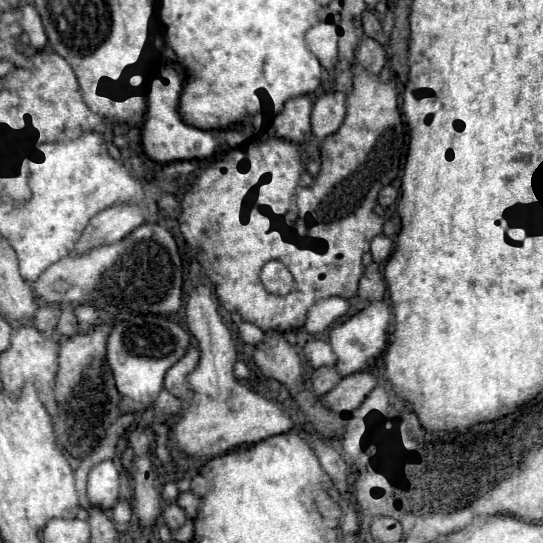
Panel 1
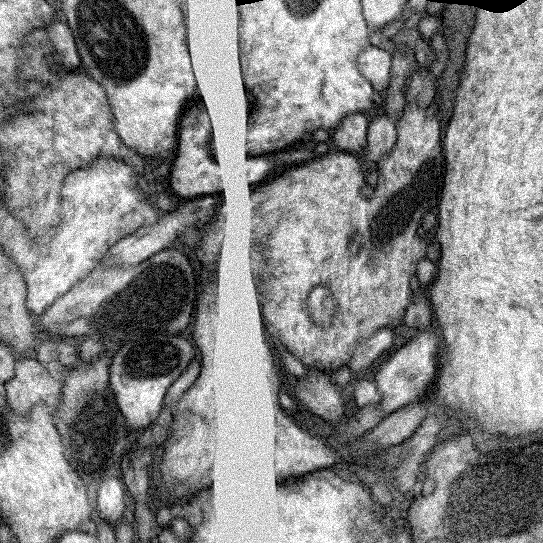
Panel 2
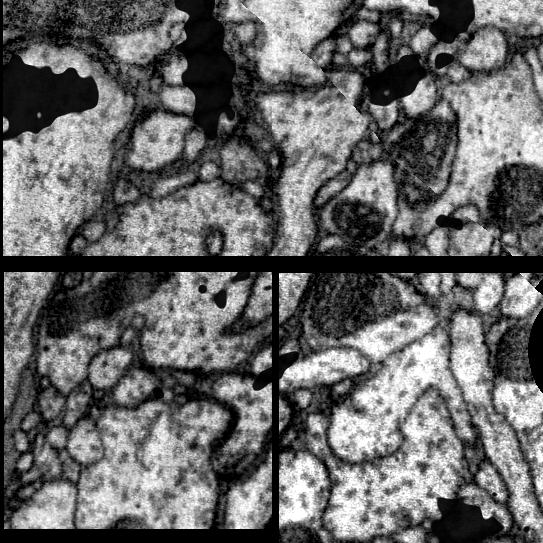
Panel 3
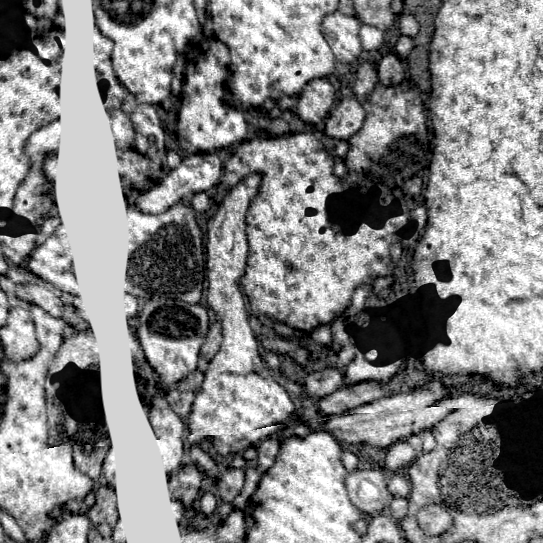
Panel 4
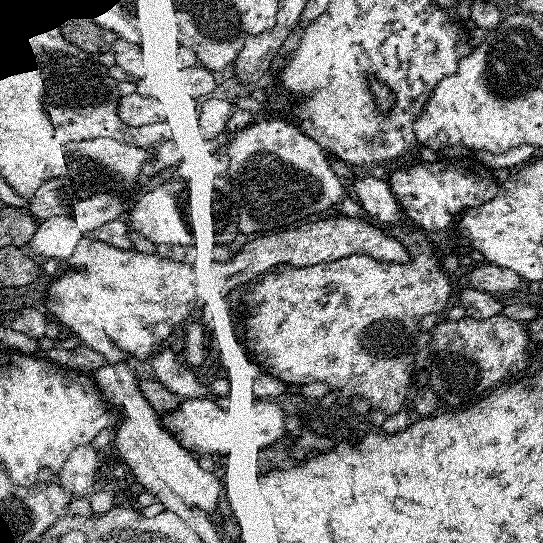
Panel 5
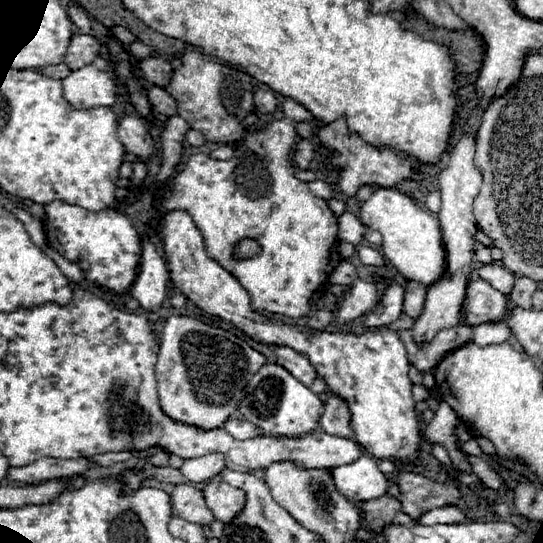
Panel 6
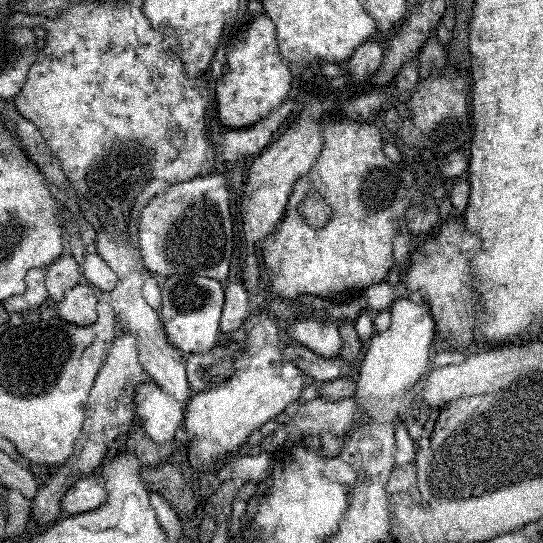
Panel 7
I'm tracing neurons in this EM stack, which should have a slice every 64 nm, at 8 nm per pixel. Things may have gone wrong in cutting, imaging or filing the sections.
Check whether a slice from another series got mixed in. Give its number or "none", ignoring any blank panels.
none

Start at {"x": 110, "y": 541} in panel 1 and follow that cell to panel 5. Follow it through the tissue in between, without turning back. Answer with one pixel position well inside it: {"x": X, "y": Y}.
{"x": 17, "y": 227}

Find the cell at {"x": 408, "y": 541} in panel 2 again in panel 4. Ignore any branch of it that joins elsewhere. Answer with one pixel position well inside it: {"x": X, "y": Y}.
{"x": 399, "y": 485}

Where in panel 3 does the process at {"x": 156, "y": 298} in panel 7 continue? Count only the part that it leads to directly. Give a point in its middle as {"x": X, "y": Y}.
{"x": 398, "y": 250}

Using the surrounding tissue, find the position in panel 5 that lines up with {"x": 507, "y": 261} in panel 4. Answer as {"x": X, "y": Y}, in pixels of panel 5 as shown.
{"x": 375, "y": 526}

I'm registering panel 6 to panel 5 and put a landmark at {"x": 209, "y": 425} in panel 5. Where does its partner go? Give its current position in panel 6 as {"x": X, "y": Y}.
{"x": 403, "y": 234}

